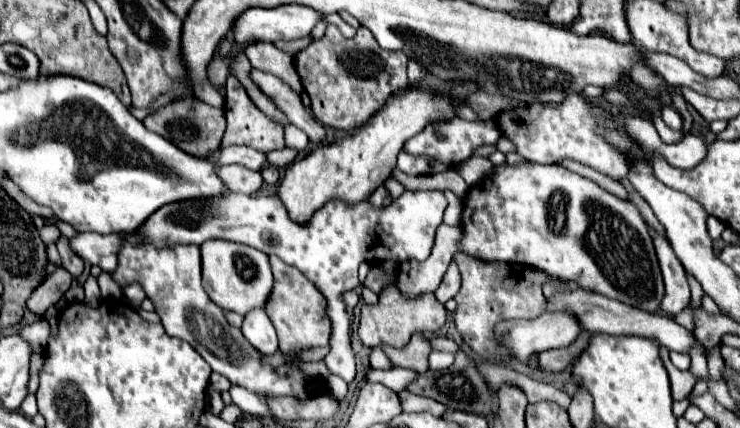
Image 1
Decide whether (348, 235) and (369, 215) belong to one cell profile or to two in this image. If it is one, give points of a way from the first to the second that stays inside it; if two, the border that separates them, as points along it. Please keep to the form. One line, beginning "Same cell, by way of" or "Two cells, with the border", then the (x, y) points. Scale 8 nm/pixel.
Same cell, by way of (364, 226)

